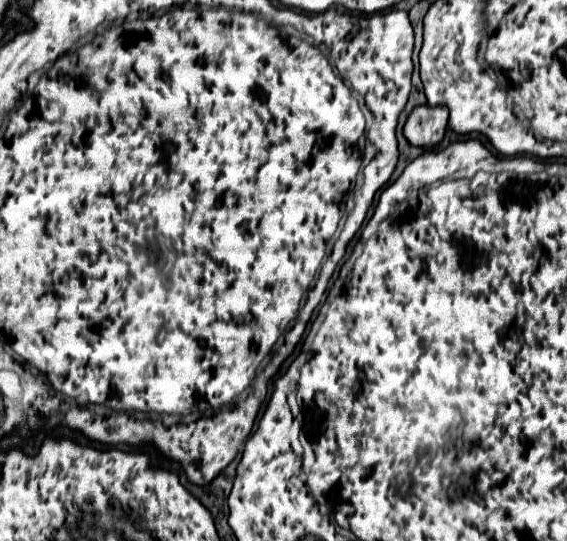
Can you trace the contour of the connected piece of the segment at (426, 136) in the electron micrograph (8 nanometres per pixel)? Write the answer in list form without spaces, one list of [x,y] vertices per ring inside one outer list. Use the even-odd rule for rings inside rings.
[[[420,105],[410,113],[404,125],[404,135],[416,147],[434,147],[442,141],[446,125],[448,125],[446,107],[432,109],[430,105]]]

